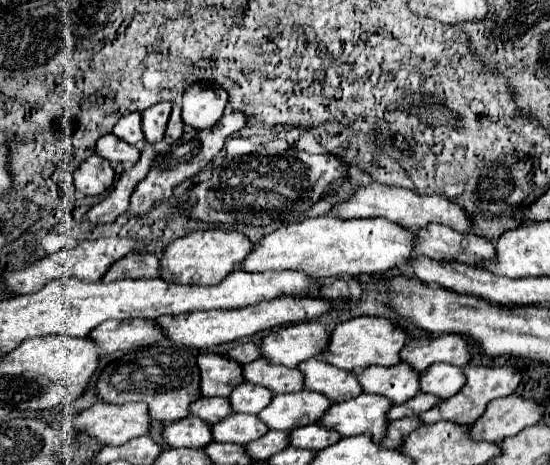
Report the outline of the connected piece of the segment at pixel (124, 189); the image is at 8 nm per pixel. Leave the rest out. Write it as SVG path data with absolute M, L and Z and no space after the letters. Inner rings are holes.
M144 143L140 161L134 165L134 169L124 171L120 181L116 183L114 191L86 213L86 217L92 225L112 223L118 215L122 215L128 209L128 199L132 195L132 189L138 185L138 181L142 181L142 177L146 177L148 169L152 165L152 159L154 159L154 147L150 143Z

